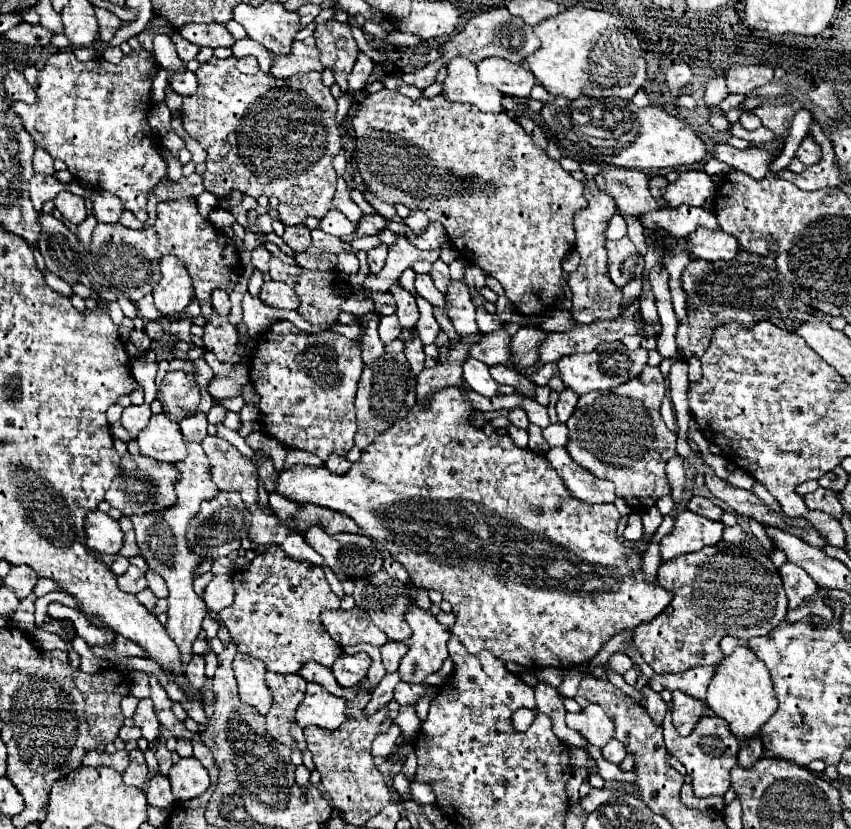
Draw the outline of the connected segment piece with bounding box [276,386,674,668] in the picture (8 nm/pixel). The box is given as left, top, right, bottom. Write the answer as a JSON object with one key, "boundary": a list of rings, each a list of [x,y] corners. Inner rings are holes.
{"boundary":[[[458,386],[444,388],[434,392],[428,398],[428,404],[414,404],[412,410],[408,410],[406,418],[400,418],[400,422],[394,422],[368,450],[362,452],[360,460],[350,466],[350,470],[342,476],[332,474],[326,466],[310,468],[310,466],[294,466],[292,470],[282,470],[276,482],[276,492],[298,502],[316,502],[318,506],[326,506],[330,510],[342,512],[350,516],[362,532],[366,532],[368,538],[376,542],[388,542],[388,552],[406,568],[410,574],[410,580],[416,586],[424,586],[426,590],[436,590],[452,604],[452,614],[456,616],[454,626],[450,628],[450,634],[454,634],[464,648],[470,654],[478,654],[480,650],[488,650],[502,662],[516,662],[524,668],[572,668],[576,664],[582,664],[584,660],[590,660],[600,652],[600,648],[616,634],[624,630],[634,630],[640,624],[646,624],[654,620],[658,614],[664,612],[664,608],[672,602],[672,592],[662,588],[658,582],[648,582],[642,574],[642,556],[634,552],[632,546],[624,544],[616,536],[616,526],[620,522],[620,514],[614,504],[586,504],[568,494],[568,488],[564,486],[562,478],[552,470],[542,454],[536,454],[532,450],[522,450],[514,446],[510,436],[490,434],[486,436],[484,430],[476,428],[472,424],[472,412],[474,408],[464,400]]]}

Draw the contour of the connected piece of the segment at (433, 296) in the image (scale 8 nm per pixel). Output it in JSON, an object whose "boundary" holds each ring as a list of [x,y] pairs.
{"boundary":[[[418,274],[414,280],[414,286],[422,298],[426,298],[432,306],[438,306],[444,310],[444,294],[434,286],[434,282],[428,274]]]}

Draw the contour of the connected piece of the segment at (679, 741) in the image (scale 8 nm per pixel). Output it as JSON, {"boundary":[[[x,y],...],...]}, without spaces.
{"boundary":[[[666,714],[662,730],[664,730],[664,744],[666,744],[668,752],[672,756],[676,756],[686,766],[688,774],[692,776],[694,794],[698,798],[724,796],[726,790],[730,788],[730,770],[736,766],[736,754],[740,748],[736,736],[728,730],[728,724],[718,716],[700,718],[700,722],[692,730],[692,734],[684,738],[674,730],[674,726],[668,722],[668,714]]]}

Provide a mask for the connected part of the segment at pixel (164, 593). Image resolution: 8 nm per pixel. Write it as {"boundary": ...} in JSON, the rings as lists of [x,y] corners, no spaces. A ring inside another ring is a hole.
{"boundary":[[[148,570],[146,578],[148,578],[148,588],[154,592],[156,598],[168,598],[168,586],[166,586],[164,578],[158,572]]]}

